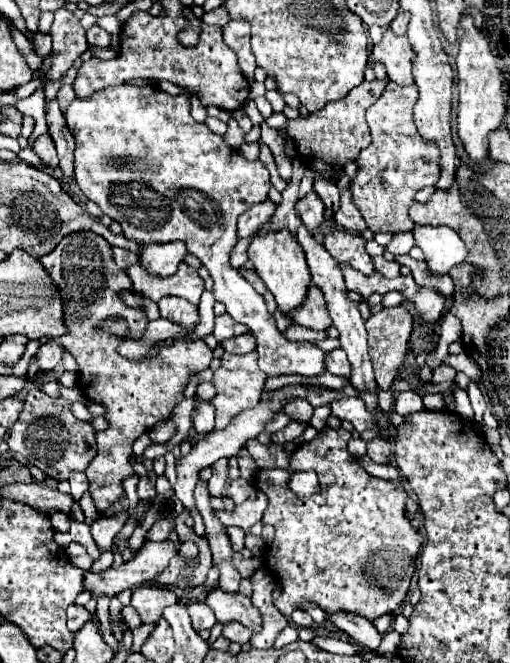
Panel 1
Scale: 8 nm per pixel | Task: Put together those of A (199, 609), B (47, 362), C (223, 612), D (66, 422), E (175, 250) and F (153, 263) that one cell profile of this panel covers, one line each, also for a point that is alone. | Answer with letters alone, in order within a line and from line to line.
A
B
C
D
E F

